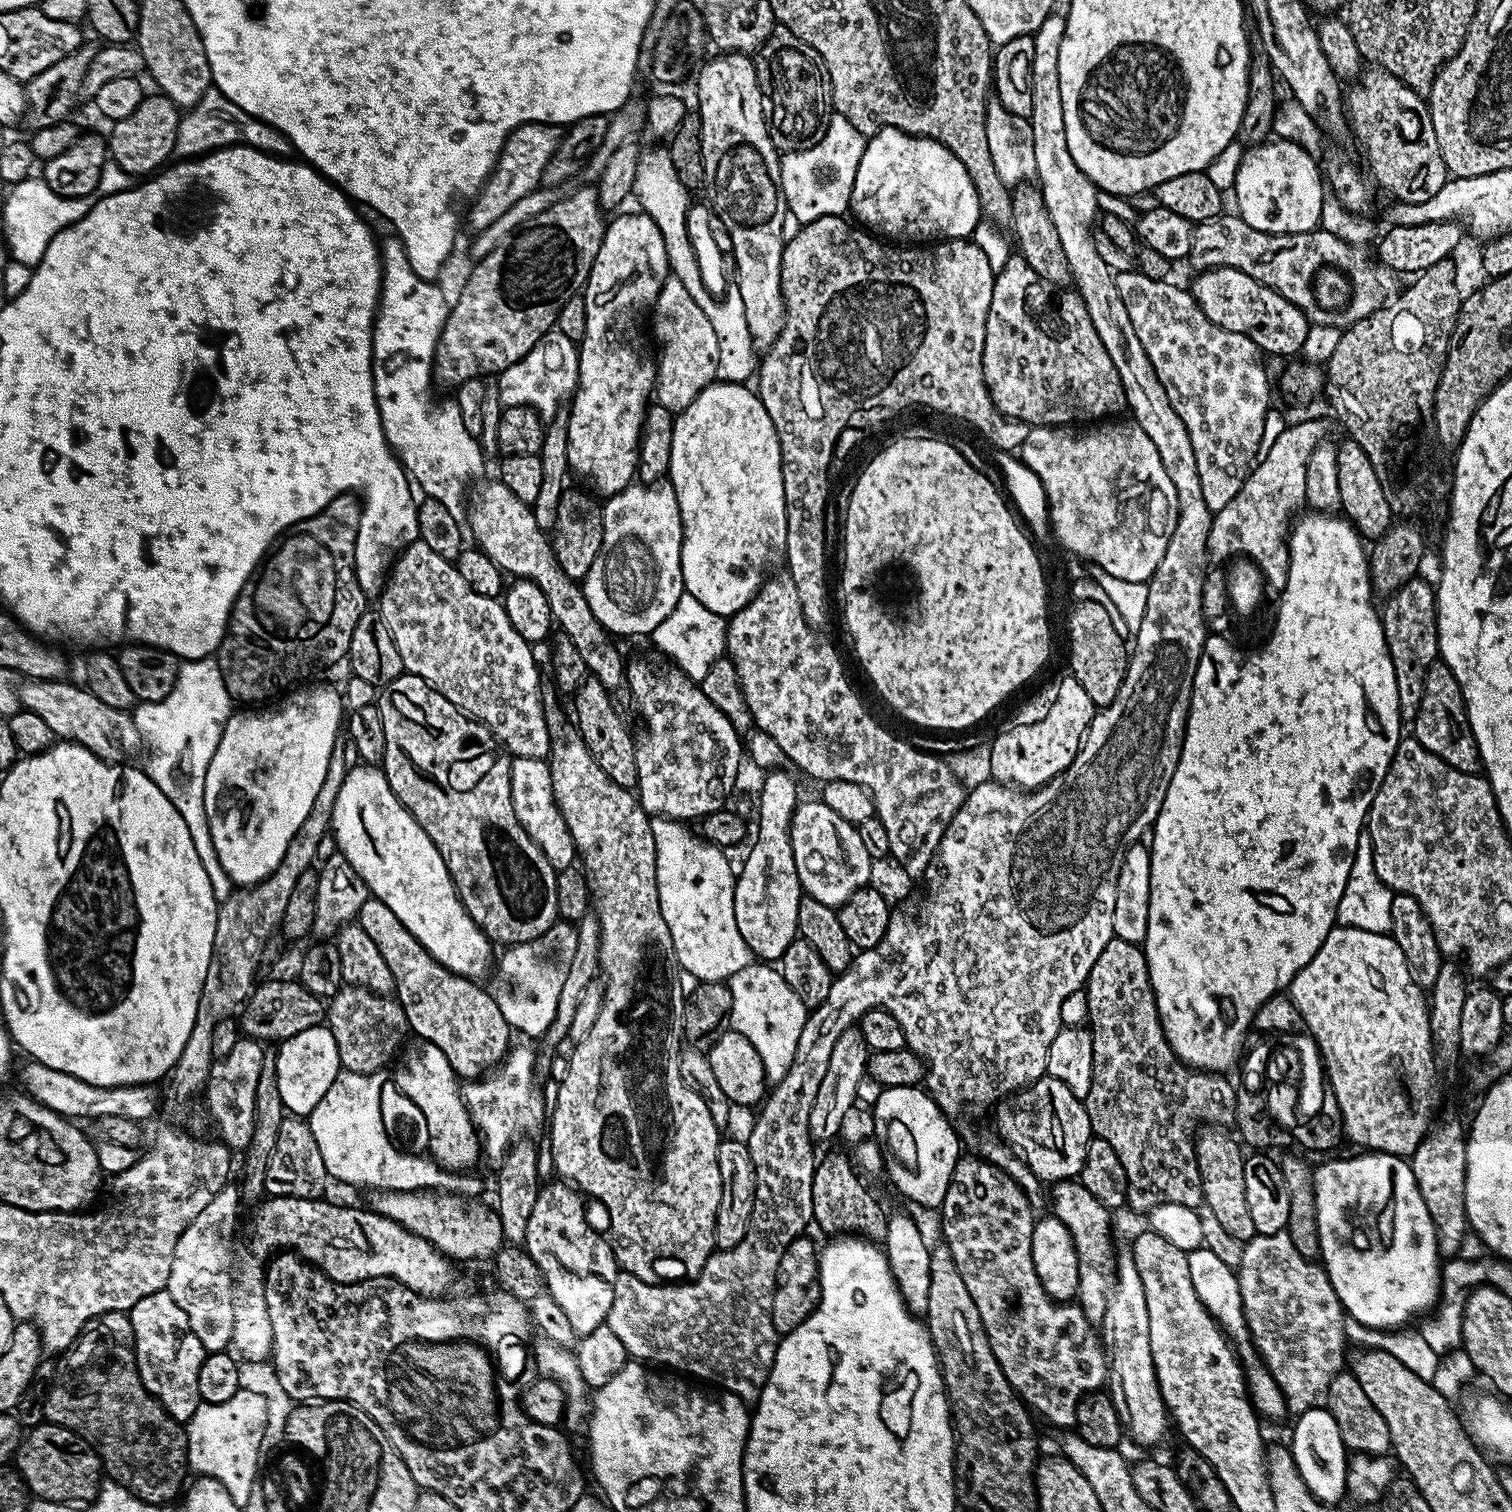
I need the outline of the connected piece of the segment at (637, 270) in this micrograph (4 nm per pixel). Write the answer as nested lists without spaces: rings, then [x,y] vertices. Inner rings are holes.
[[[643,210],[630,213],[626,215],[613,215],[611,219],[607,221],[604,229],[604,241],[602,246],[598,250],[598,254],[594,258],[594,266],[590,270],[588,275],[588,283],[584,285],[582,289],[582,295],[584,298],[584,305],[586,306],[586,334],[584,339],[579,341],[578,351],[580,353],[580,383],[576,386],[576,391],[570,400],[569,414],[569,469],[573,473],[576,472],[585,480],[587,487],[591,489],[593,493],[599,494],[601,497],[607,498],[618,494],[627,488],[629,484],[633,483],[637,479],[636,475],[636,463],[638,462],[638,454],[640,453],[640,438],[644,430],[644,415],[648,413],[650,407],[650,401],[654,396],[654,389],[656,387],[656,362],[650,355],[643,356],[640,351],[643,350],[644,344],[640,340],[628,340],[628,324],[624,320],[620,320],[617,324],[612,324],[612,315],[615,312],[640,312],[643,310],[651,309],[652,305],[656,303],[656,296],[662,290],[662,286],[666,282],[666,278],[670,275],[670,269],[668,266],[668,255],[666,254],[666,242],[662,242],[662,230],[658,230],[658,226],[654,222],[654,218],[650,218],[644,213]]]

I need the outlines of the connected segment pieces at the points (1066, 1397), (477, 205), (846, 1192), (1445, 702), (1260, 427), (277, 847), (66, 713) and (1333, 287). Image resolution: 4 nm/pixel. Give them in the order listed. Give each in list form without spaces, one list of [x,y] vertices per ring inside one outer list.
[[[965,1155],[956,1164],[938,1215],[944,1219],[943,1243],[954,1254],[954,1266],[958,1266],[966,1290],[970,1290],[970,1298],[978,1306],[978,1318],[982,1318],[990,1350],[994,1350],[1002,1374],[1006,1374],[1013,1392],[1037,1417],[1045,1416],[1061,1430],[1068,1430],[1073,1427],[1080,1398],[1105,1387],[1110,1364],[1101,1337],[1099,1340],[1092,1329],[1095,1328],[1093,1321],[1086,1318],[1079,1303],[1053,1300],[1038,1278],[1032,1257],[1032,1208],[1033,1203],[1023,1190],[1001,1168],[983,1158],[975,1160]]]
[[[519,124],[508,135],[508,141],[504,143],[504,149],[501,150],[488,181],[466,213],[467,227],[469,224],[473,233],[484,232],[494,226],[494,222],[498,222],[498,218],[502,218],[502,214],[514,206],[514,202],[519,202],[521,198],[526,198],[526,194],[541,187],[542,170],[546,170],[546,162],[550,162],[554,150],[558,150],[561,135],[562,128],[559,124]]]
[[[828,1152],[817,1163],[814,1170],[814,1186],[812,1187],[812,1218],[815,1227],[820,1227],[828,1234],[855,1234],[857,1237],[873,1242],[883,1242],[887,1234],[889,1213],[884,1213],[884,1208],[868,1193],[868,1188],[863,1184],[861,1173],[854,1167],[849,1153]]]
[[[1443,662],[1434,663],[1426,670],[1422,702],[1418,706],[1415,720],[1411,721],[1410,728],[1412,728],[1411,735],[1419,744],[1426,746],[1430,754],[1442,758],[1442,762],[1454,766],[1454,770],[1475,773],[1481,771],[1478,746],[1468,725],[1462,692],[1454,674],[1450,674],[1450,668]]]
[[[1138,270],[1116,276],[1118,294],[1122,294],[1122,302],[1126,302],[1126,314],[1130,314],[1130,322],[1134,322],[1134,331],[1170,398],[1170,406],[1174,406],[1178,418],[1182,418],[1182,426],[1186,426],[1186,434],[1190,434],[1190,446],[1194,448],[1198,478],[1202,482],[1202,498],[1206,498],[1206,506],[1210,506],[1215,514],[1233,500],[1238,490],[1242,490],[1244,480],[1265,443],[1264,427],[1268,424],[1272,388],[1268,385],[1268,372],[1260,361],[1259,346],[1250,342],[1246,334],[1234,334],[1234,330],[1214,326],[1214,322],[1202,314],[1191,291],[1172,283],[1146,278]]]
[[[316,684],[313,688],[300,686],[287,693],[288,700],[292,704],[284,704],[281,708],[264,708],[261,712],[256,710],[244,710],[248,712],[233,711],[228,717],[226,726],[222,730],[222,738],[214,750],[214,758],[210,758],[210,770],[206,770],[206,818],[210,826],[210,847],[220,863],[220,868],[233,880],[236,886],[251,886],[261,884],[265,878],[276,869],[278,862],[282,862],[282,854],[286,854],[286,846],[290,846],[290,838],[298,834],[298,826],[306,822],[306,814],[310,814],[310,806],[314,806],[314,798],[318,798],[318,789],[326,778],[326,766],[330,766],[330,754],[334,754],[334,746],[338,743],[339,734],[342,732],[342,725],[346,720],[346,709],[339,691],[327,688],[324,684]]]
[[[39,680],[25,681],[18,688],[21,705],[32,713],[41,715],[45,723],[49,724],[52,734],[60,740],[86,746],[96,757],[108,763],[119,763],[125,758],[132,758],[143,749],[143,740],[138,734],[137,724],[133,722],[131,713],[107,706],[106,702],[99,701],[94,694],[81,685],[74,686],[68,680]]]
[[[1228,215],[1201,220],[1193,227],[1187,259],[1192,260],[1196,270],[1237,268],[1242,274],[1250,274],[1250,278],[1259,284],[1294,302],[1309,325],[1346,329],[1384,307],[1397,291],[1397,273],[1381,264],[1379,259],[1372,257],[1371,260],[1363,247],[1347,244],[1342,238],[1323,230],[1275,236],[1254,230],[1254,226],[1240,219],[1239,215]]]

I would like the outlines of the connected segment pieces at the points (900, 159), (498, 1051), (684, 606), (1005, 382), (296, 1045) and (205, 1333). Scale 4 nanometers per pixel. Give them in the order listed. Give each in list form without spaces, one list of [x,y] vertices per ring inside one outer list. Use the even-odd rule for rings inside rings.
[[[884,128],[864,144],[862,162],[858,162],[858,174],[854,174],[850,212],[873,233],[900,242],[932,242],[937,238],[963,240],[973,235],[982,220],[978,190],[974,188],[970,174],[966,174],[966,166],[958,162],[955,154],[942,146],[942,142],[911,136],[897,128]]]
[[[369,898],[362,902],[358,922],[374,946],[382,953],[390,974],[394,974],[395,999],[399,1000],[408,1019],[408,1027],[419,1039],[434,1042],[457,1077],[471,1082],[489,1072],[508,1054],[514,1040],[514,1029],[503,1018],[498,1002],[475,980],[454,974],[437,962],[429,952],[398,922],[386,902]]]
[[[684,592],[678,598],[678,606],[658,622],[658,626],[650,633],[650,640],[656,643],[656,648],[664,656],[669,656],[671,663],[685,672],[691,680],[699,682],[706,678],[710,666],[725,655],[728,642],[728,629],[725,617],[714,614],[714,610],[706,610],[698,598],[689,592]]]
[[[1012,254],[1000,272],[995,273],[996,281],[990,298],[990,310],[986,314],[986,342],[982,350],[982,374],[986,382],[986,390],[992,399],[992,405],[1008,417],[1009,420],[1021,420],[1023,424],[1037,428],[1055,428],[1057,426],[1080,426],[1085,422],[1100,422],[1112,418],[1115,412],[1124,412],[1124,387],[1122,378],[1118,378],[1118,370],[1114,370],[1114,362],[1110,362],[1110,354],[1106,354],[1106,346],[1102,346],[1102,338],[1098,338],[1098,330],[1094,330],[1094,322],[1086,310],[1080,293],[1076,290],[1054,290],[1024,261],[1020,254]]]
[[[327,1026],[302,1030],[302,1034],[294,1034],[294,1038],[283,1041],[275,1049],[275,1054],[278,1094],[282,1094],[285,1109],[293,1117],[307,1118],[342,1071],[334,1034],[330,1034]]]
[[[229,1182],[224,1188],[210,1198],[206,1210],[194,1218],[178,1240],[178,1246],[174,1248],[174,1262],[170,1262],[170,1278],[168,1279],[167,1292],[174,1302],[178,1302],[178,1307],[182,1309],[182,1314],[190,1322],[190,1330],[194,1330],[194,1335],[198,1342],[202,1342],[205,1353],[222,1352],[231,1345],[234,1334],[234,1294],[232,1285],[234,1283],[234,1267],[232,1268],[232,1235],[236,1232],[236,1219],[240,1216],[242,1205],[240,1203],[240,1190],[235,1183]]]

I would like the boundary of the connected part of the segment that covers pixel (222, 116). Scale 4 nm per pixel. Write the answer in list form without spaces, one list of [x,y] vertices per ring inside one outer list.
[[[214,86],[207,88],[198,103],[180,117],[175,155],[180,158],[195,158],[218,148],[229,148],[231,144],[245,144],[282,157],[287,157],[293,151],[292,143],[277,128],[246,114],[242,106],[235,107],[234,102],[230,102],[230,98],[226,98],[226,94],[222,94]]]

